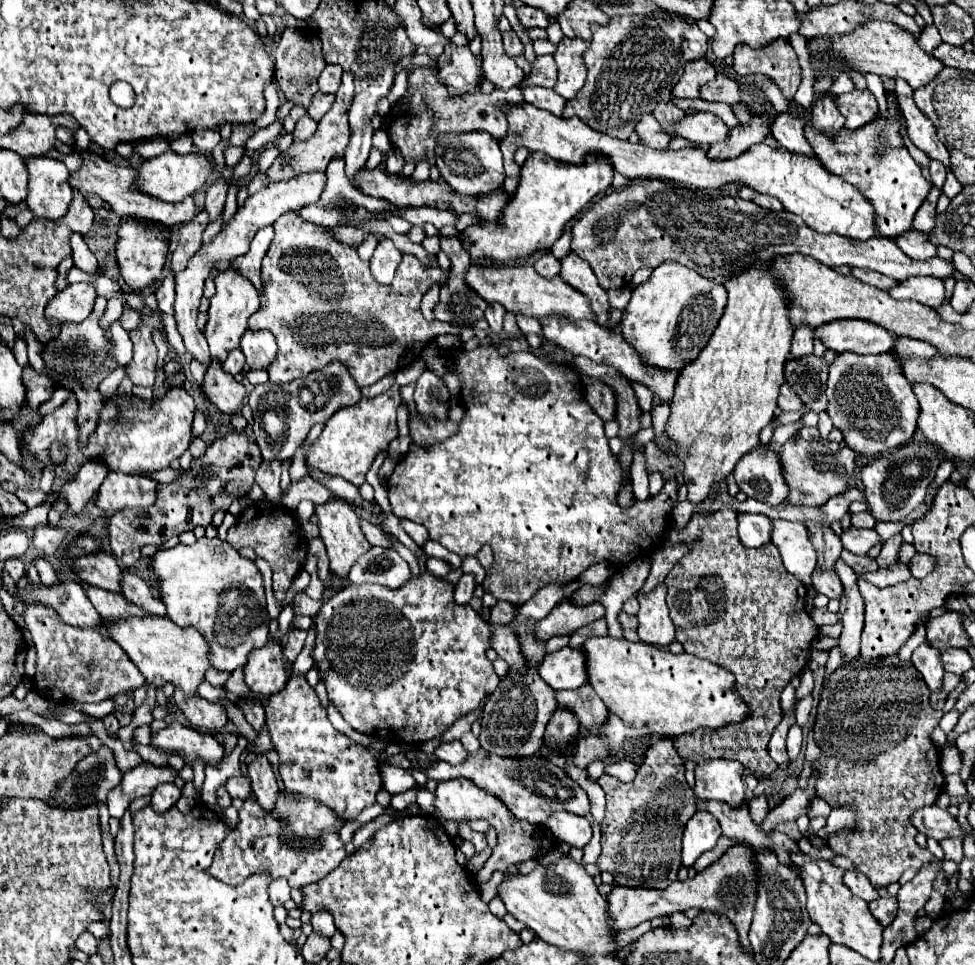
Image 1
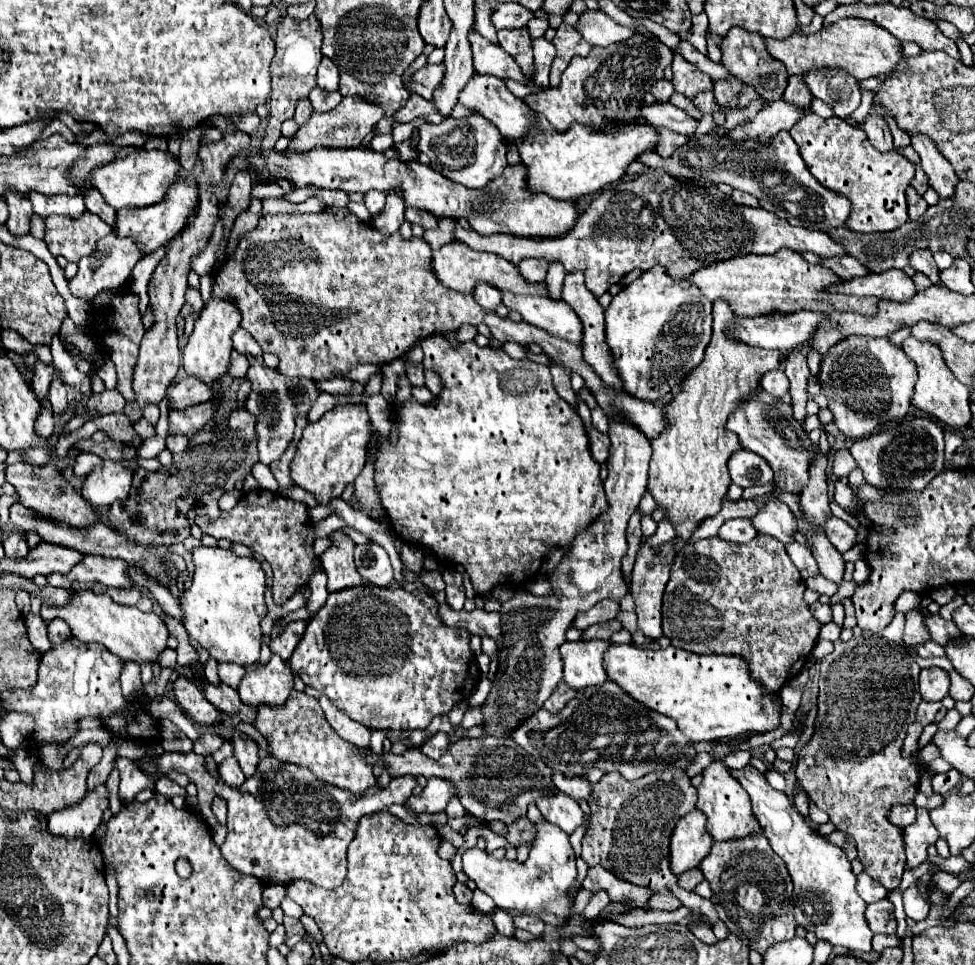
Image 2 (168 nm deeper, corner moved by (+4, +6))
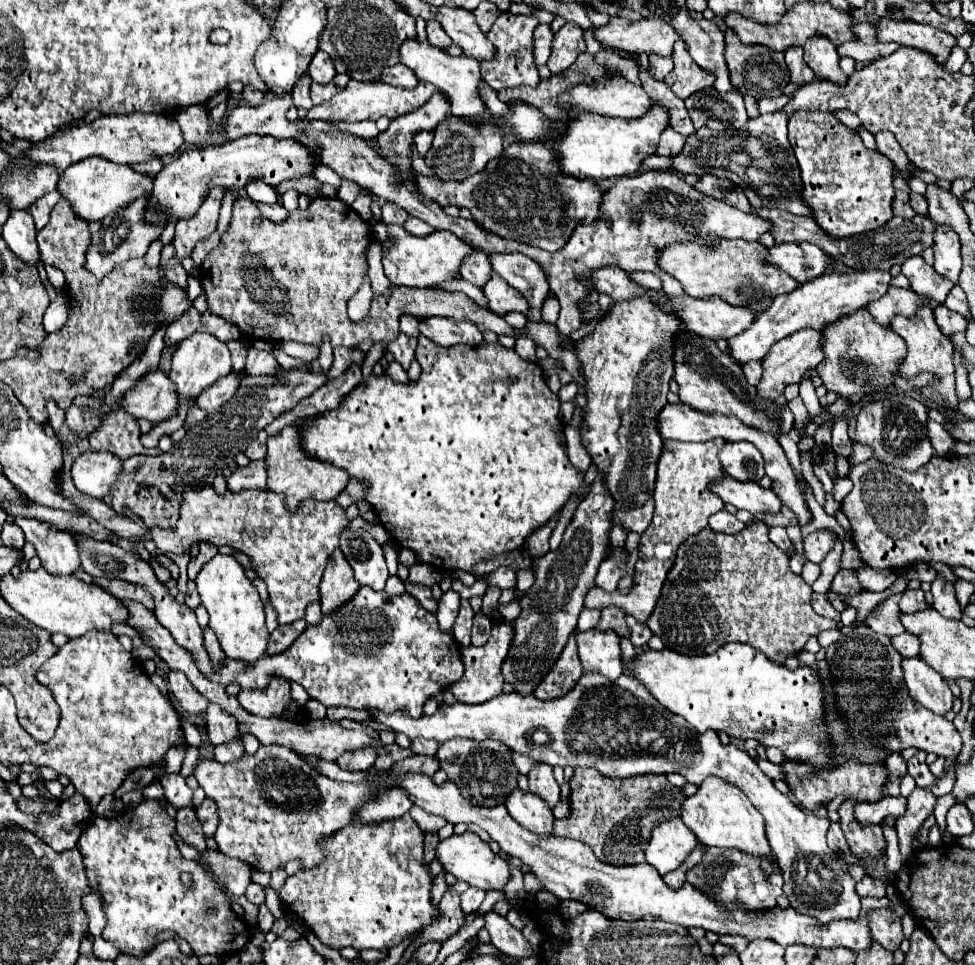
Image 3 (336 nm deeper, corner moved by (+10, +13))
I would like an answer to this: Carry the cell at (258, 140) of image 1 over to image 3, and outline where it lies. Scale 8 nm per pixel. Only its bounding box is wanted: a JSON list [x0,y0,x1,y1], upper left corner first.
[176,106,212,144]

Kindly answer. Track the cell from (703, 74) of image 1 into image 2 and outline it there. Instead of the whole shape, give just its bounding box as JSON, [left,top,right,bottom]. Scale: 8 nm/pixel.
[672,55,712,99]

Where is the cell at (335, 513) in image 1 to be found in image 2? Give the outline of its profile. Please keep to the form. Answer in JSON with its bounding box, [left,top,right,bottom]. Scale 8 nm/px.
[320,531,362,593]

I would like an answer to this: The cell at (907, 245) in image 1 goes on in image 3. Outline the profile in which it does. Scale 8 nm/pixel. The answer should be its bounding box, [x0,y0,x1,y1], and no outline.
[902,256,954,304]

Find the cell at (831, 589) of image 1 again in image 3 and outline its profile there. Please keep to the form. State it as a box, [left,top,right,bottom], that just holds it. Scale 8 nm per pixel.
[770,526,792,552]

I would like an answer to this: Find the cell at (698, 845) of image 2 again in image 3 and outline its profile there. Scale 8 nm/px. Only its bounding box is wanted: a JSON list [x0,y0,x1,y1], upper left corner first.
[646,816,698,876]

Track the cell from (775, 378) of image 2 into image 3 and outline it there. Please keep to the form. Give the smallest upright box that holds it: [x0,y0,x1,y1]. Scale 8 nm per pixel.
[742,360,762,386]

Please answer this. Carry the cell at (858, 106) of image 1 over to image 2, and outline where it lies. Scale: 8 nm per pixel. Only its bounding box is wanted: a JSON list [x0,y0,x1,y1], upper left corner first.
[862,117,892,153]

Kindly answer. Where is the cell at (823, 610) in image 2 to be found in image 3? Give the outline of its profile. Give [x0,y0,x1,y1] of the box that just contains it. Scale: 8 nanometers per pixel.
[812,594,840,622]

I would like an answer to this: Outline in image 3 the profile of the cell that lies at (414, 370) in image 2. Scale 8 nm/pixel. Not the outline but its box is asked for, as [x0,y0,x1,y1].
[388,334,416,370]

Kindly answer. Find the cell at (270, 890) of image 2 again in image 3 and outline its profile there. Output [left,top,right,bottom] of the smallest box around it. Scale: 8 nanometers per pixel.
[246,882,266,906]

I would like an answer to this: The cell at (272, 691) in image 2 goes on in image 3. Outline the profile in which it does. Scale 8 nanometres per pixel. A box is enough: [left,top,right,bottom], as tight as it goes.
[238,678,290,716]

